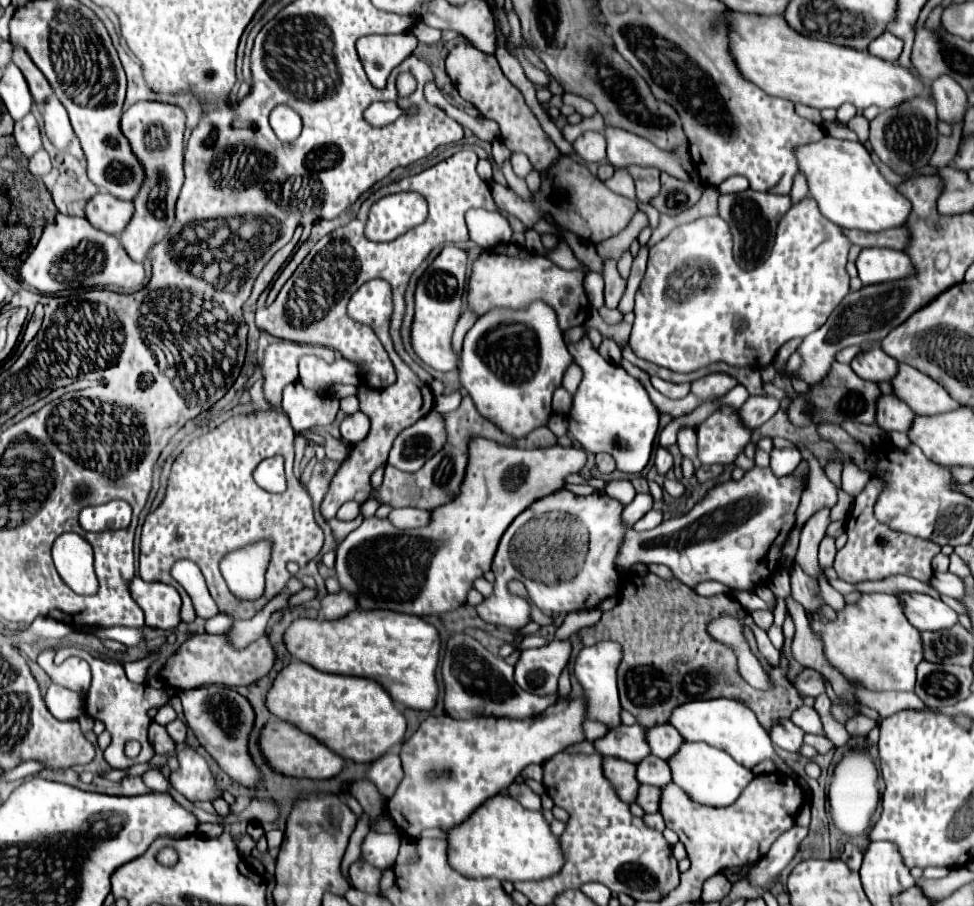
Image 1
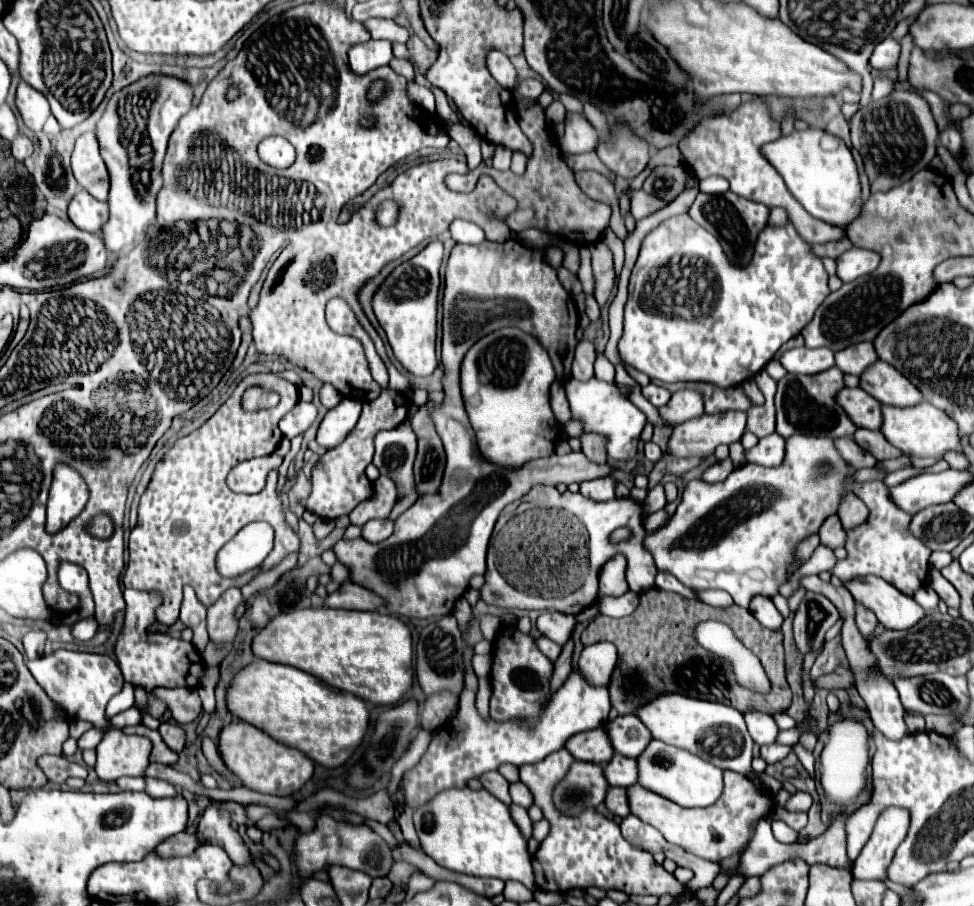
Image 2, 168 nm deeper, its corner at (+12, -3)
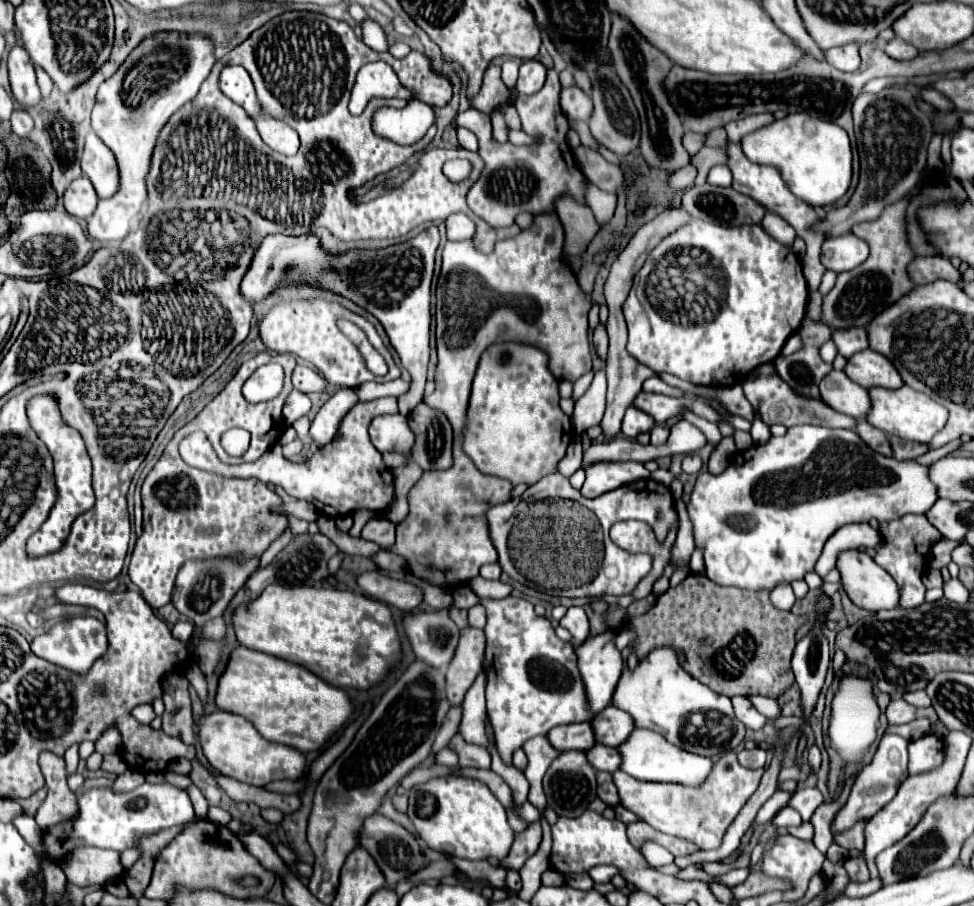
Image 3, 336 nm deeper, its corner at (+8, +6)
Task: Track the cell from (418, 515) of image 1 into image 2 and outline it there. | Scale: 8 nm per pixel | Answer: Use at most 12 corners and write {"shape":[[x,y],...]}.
{"shape":[[369,520],[363,538],[371,544],[383,542],[393,534],[393,522]]}

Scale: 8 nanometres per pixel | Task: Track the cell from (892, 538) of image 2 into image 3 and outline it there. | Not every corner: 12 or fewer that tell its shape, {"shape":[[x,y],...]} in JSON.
{"shape":[[925,515],[879,523],[877,561],[901,607],[925,601],[921,575],[941,533]]}

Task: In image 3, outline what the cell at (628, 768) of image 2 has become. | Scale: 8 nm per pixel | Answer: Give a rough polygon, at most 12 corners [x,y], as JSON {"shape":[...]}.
{"shape":[[595,745],[587,759],[597,771],[621,769],[617,749]]}

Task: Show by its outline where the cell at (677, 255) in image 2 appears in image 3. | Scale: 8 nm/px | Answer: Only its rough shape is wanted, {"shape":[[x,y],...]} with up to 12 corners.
{"shape":[[691,219],[623,304],[629,355],[705,387],[771,363],[793,245]]}

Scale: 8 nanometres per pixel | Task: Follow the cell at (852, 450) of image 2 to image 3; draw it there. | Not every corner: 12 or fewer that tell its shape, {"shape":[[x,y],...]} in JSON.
{"shape":[[865,419],[855,433],[873,451],[891,457],[887,435]]}

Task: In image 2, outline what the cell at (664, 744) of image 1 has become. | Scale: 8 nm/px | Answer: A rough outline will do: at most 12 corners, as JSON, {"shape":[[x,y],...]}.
{"shape":[[635,714],[609,720],[613,750],[637,758],[651,740]]}

